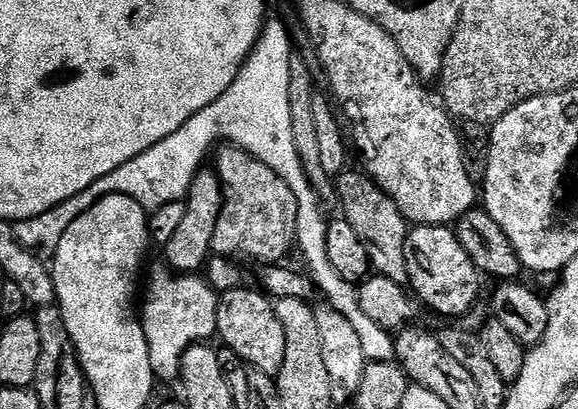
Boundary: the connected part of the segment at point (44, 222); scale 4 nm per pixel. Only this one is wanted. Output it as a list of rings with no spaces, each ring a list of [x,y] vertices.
[[[268,18],[264,22],[259,42],[255,44],[250,57],[243,62],[233,85],[229,85],[229,89],[221,93],[213,105],[205,105],[201,113],[189,117],[189,121],[185,121],[177,133],[165,137],[165,141],[157,141],[157,145],[133,157],[133,161],[125,161],[121,169],[113,169],[113,173],[101,177],[89,185],[89,189],[81,189],[77,197],[69,197],[69,201],[61,201],[61,205],[26,220],[25,246],[44,261],[54,260],[57,245],[61,245],[61,237],[65,237],[65,229],[69,229],[69,225],[73,225],[73,221],[77,221],[77,217],[81,217],[81,213],[88,211],[98,199],[104,199],[107,195],[133,197],[133,201],[137,201],[148,213],[161,209],[161,205],[182,203],[187,198],[193,177],[204,166],[203,158],[207,153],[209,155],[216,145],[230,144],[269,165],[269,169],[273,169],[273,173],[277,173],[277,177],[281,177],[281,181],[293,189],[293,197],[297,197],[295,247],[303,254],[306,274],[315,284],[318,294],[327,298],[324,300],[329,306],[337,309],[337,313],[341,313],[341,317],[353,325],[357,338],[361,340],[361,353],[365,353],[367,362],[393,363],[395,340],[392,332],[365,315],[356,284],[347,283],[345,277],[339,276],[325,254],[328,220],[323,219],[324,204],[311,187],[299,156],[297,141],[293,141],[293,116],[289,113],[289,69],[293,46],[286,25],[282,18]]]

